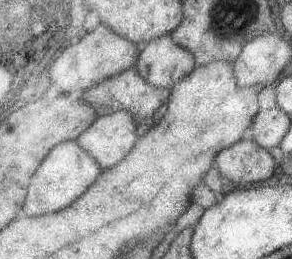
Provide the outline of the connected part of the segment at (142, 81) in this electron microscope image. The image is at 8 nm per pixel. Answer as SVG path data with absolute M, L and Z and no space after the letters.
M133 66L130 68L130 70L113 76L112 78L101 82L99 85L85 91L83 93L83 100L92 106L95 106L100 116L111 115L117 113L118 111L128 111L129 113L132 113L139 122L139 133L142 137L145 137L146 134L150 132L150 124L155 124L154 114L156 114L156 112L158 112L158 110L160 110L164 104L170 103L171 96L172 89L154 86L142 76L141 70L137 66Z

